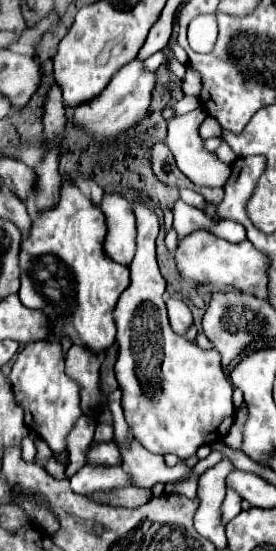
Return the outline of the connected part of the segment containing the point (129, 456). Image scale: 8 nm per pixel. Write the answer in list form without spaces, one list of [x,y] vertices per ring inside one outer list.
[[[135,439],[127,449],[121,447],[121,455],[123,455],[123,469],[129,475],[133,475],[133,481],[137,487],[147,489],[147,487],[153,487],[155,483],[179,481],[191,473],[191,467],[185,465],[183,461],[177,463],[177,467],[167,467],[161,455],[147,451]]]

